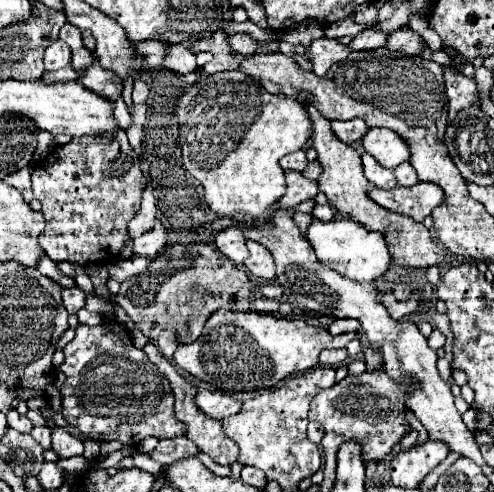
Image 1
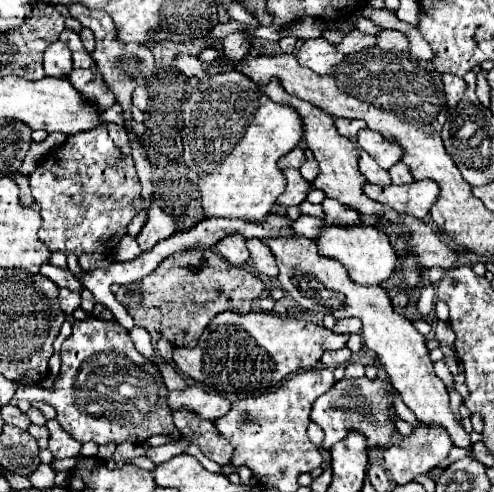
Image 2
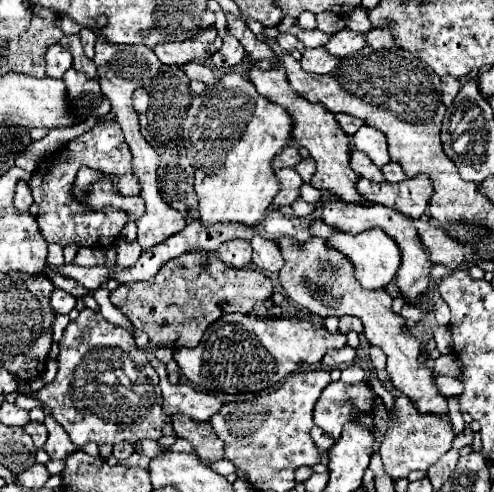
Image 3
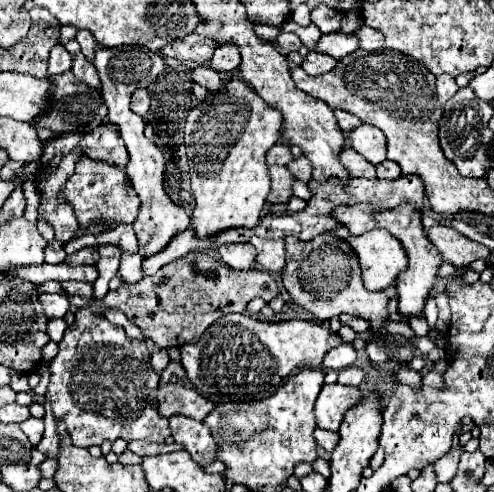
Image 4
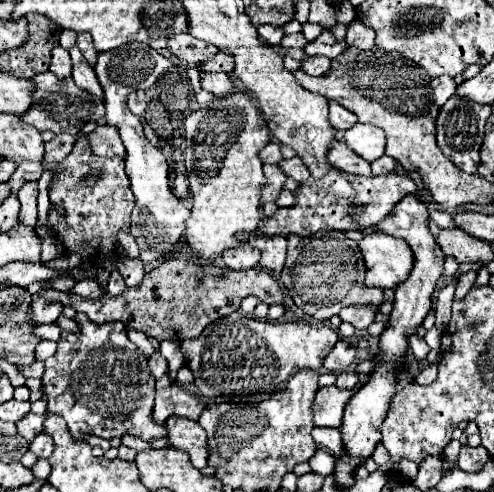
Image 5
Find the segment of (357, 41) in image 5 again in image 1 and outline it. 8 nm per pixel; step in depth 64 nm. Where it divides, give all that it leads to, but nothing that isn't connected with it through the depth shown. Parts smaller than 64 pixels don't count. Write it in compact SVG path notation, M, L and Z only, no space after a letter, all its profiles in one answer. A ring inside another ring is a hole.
M394 30L388 34L388 40L384 44L388 50L406 52L406 54L420 54L422 52L422 38L418 32L412 30Z

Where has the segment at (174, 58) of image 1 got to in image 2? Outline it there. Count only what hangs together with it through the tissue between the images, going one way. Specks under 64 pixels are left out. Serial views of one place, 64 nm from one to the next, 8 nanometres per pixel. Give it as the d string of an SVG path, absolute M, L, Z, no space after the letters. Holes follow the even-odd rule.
M178 56L176 58L176 64L174 64L182 74L186 74L188 78L200 78L200 80L206 80L210 78L208 70L204 68L204 64L196 58L196 56Z

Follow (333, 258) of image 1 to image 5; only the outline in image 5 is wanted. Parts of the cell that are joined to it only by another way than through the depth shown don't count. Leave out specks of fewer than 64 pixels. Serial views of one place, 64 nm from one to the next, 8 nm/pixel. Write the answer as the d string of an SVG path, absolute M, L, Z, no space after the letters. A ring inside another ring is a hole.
M384 232L368 234L360 244L366 262L366 284L374 288L396 288L412 272L414 254L412 248L394 236Z

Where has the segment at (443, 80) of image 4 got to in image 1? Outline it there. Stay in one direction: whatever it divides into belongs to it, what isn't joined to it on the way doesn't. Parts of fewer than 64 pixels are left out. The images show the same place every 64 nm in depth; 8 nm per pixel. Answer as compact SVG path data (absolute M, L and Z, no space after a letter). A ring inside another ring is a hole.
M444 72L444 82L446 82L446 96L448 96L448 116L454 120L456 112L468 104L478 102L478 90L476 90L476 80L466 78L464 74L454 74L454 72Z

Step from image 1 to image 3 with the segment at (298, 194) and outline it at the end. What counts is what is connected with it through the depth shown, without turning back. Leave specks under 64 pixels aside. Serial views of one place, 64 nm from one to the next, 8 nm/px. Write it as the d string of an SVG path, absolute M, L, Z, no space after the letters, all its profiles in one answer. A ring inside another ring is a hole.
M292 168L276 170L276 178L278 178L278 184L280 184L280 192L274 196L272 204L274 206L288 206L288 204L292 204L298 198L298 194L300 194L302 178Z

